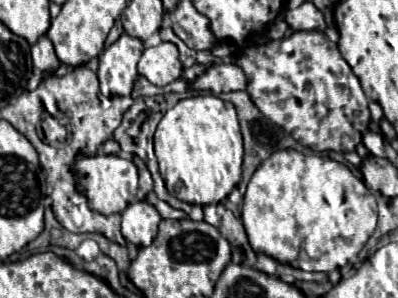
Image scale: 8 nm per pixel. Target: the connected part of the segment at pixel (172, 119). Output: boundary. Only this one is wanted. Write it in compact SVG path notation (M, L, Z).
M213 94L177 102L157 126L154 151L169 194L189 204L219 204L239 184L242 174L243 139L235 106Z

